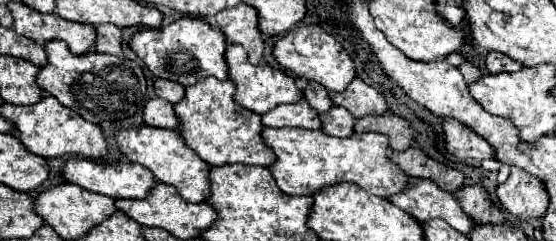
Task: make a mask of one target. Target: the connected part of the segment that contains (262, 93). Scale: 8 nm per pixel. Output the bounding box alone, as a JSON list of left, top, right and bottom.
[224,44,302,114]

